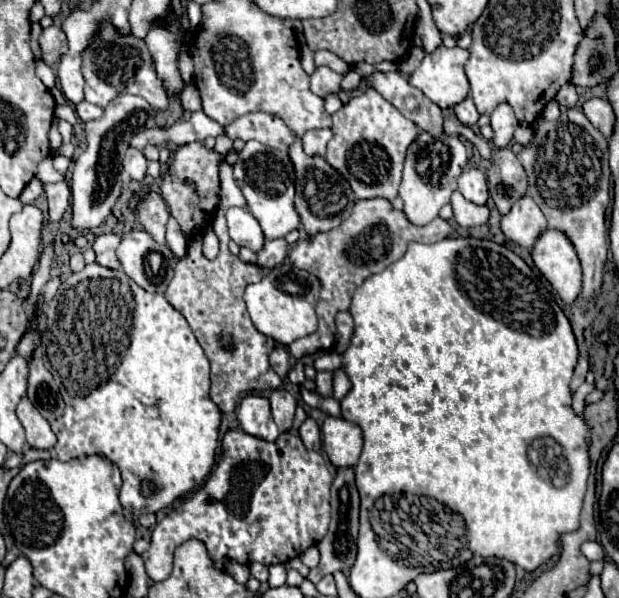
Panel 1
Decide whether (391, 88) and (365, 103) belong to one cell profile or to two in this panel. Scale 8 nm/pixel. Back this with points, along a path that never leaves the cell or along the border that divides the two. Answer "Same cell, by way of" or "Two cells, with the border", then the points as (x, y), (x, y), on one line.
Two cells, with the border (369, 85), (375, 88), (391, 105), (394, 105), (409, 121), (413, 121), (420, 132)

